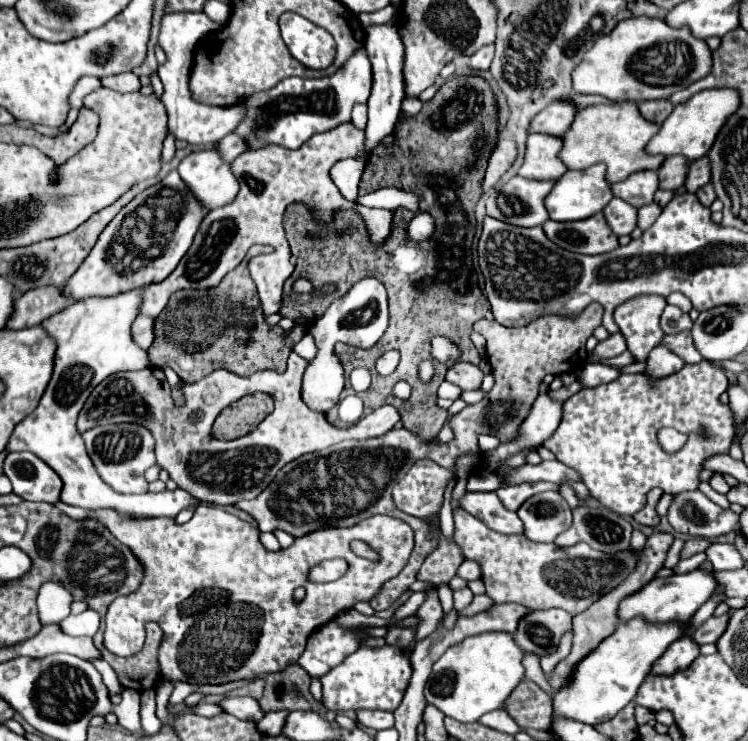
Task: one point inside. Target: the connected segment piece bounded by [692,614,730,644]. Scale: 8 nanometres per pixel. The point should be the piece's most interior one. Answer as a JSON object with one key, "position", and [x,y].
{"position":[711,630]}

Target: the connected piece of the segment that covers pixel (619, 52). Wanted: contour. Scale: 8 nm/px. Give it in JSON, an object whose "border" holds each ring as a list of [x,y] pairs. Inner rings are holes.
{"border":[[[628,18],[618,22],[618,26],[596,40],[596,44],[586,52],[582,64],[572,72],[574,80],[574,92],[578,94],[600,94],[608,100],[656,100],[672,96],[674,92],[680,92],[682,88],[688,88],[696,80],[710,74],[712,68],[712,52],[704,40],[698,40],[690,36],[688,28],[670,28],[662,18]]]}

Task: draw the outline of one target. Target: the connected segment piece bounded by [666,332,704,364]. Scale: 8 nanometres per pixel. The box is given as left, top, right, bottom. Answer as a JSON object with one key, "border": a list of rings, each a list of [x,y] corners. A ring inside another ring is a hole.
{"border":[[[680,332],[676,336],[666,336],[666,346],[674,350],[686,364],[698,364],[702,362],[702,354],[694,348],[690,332]]]}

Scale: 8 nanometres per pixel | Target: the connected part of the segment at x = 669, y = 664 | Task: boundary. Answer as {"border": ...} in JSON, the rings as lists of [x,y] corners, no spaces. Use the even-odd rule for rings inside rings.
{"border":[[[690,636],[678,638],[674,644],[670,644],[670,648],[660,656],[660,660],[654,664],[650,674],[674,674],[680,672],[684,668],[688,668],[688,664],[692,660],[696,660],[700,656],[700,646],[694,644],[694,640]]]}

